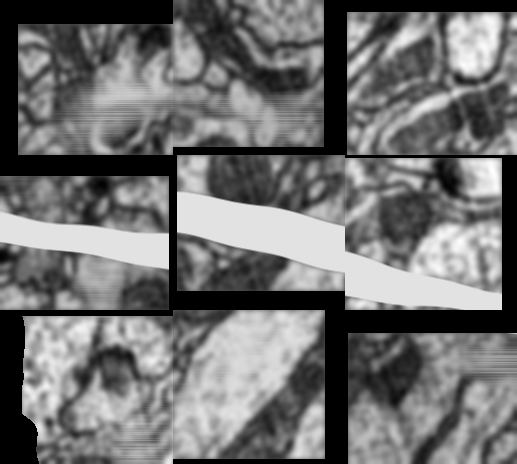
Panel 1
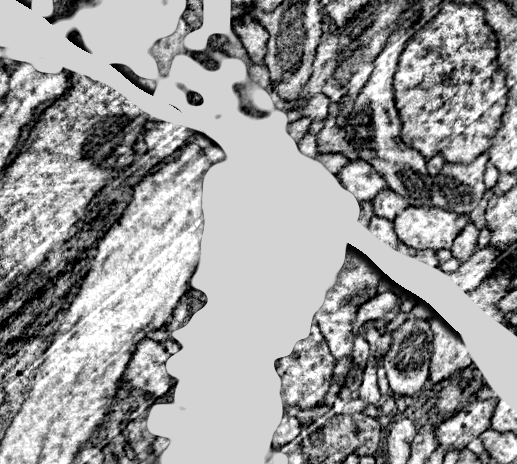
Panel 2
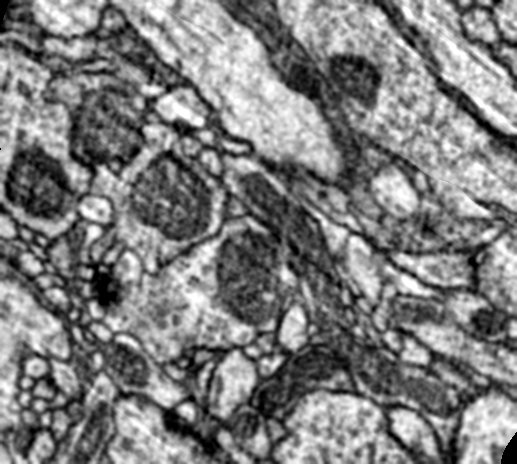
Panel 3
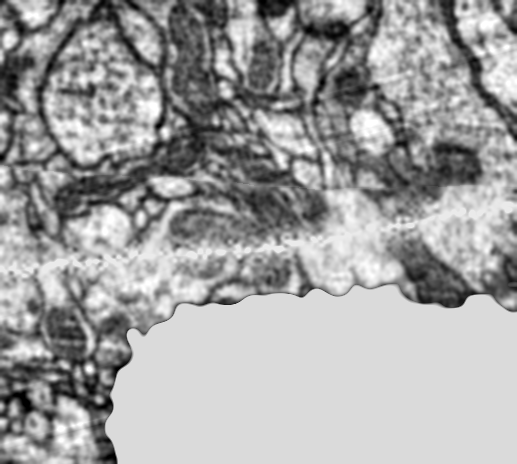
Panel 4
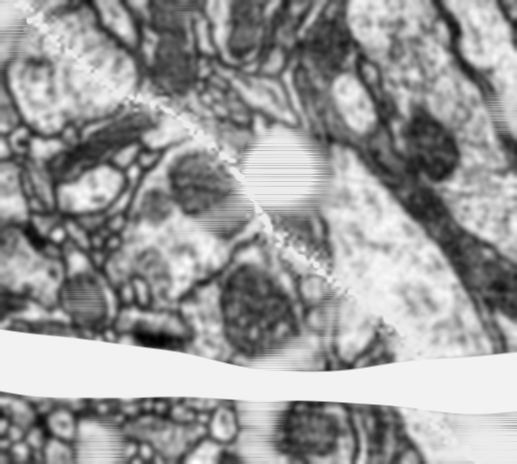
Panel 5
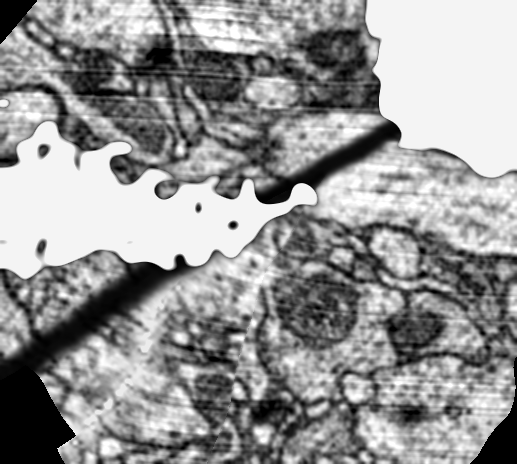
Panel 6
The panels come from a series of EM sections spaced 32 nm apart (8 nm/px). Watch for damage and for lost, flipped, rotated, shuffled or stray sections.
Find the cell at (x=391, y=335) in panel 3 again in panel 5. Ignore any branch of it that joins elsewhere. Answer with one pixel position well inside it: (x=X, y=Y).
(x=203, y=71)

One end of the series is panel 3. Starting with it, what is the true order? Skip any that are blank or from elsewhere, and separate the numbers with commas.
3, 4, 5, 6, 1, 2

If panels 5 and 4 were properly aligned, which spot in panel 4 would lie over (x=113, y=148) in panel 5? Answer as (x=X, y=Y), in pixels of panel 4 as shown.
(x=117, y=189)

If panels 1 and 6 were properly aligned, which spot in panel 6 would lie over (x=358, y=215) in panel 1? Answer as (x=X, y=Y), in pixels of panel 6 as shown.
(x=237, y=125)

